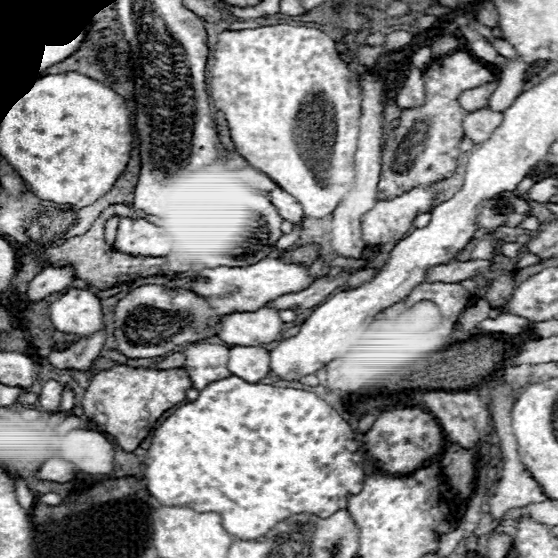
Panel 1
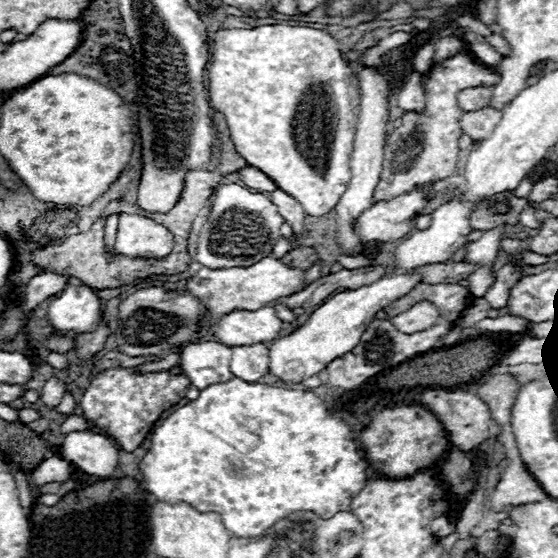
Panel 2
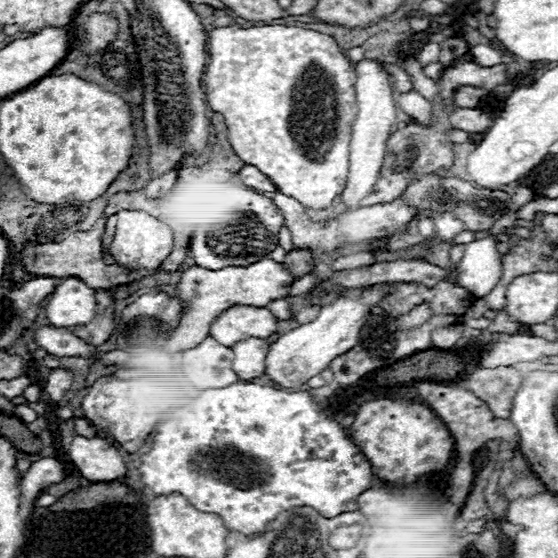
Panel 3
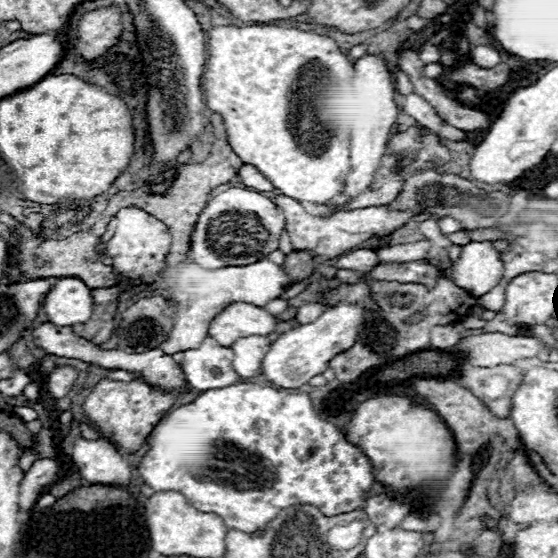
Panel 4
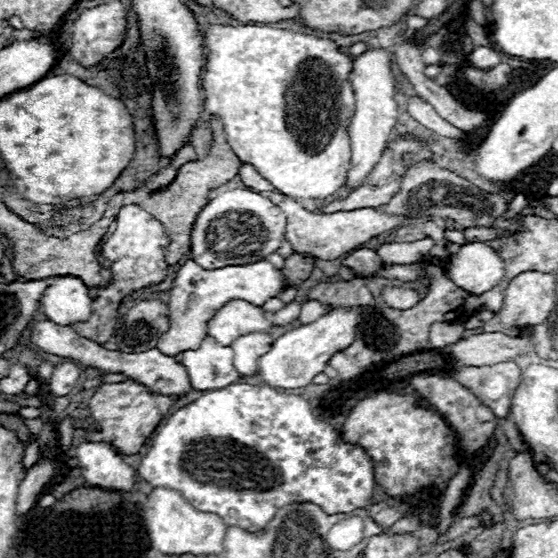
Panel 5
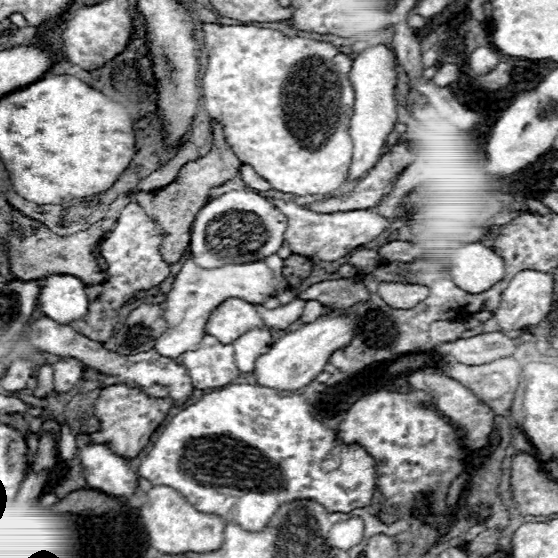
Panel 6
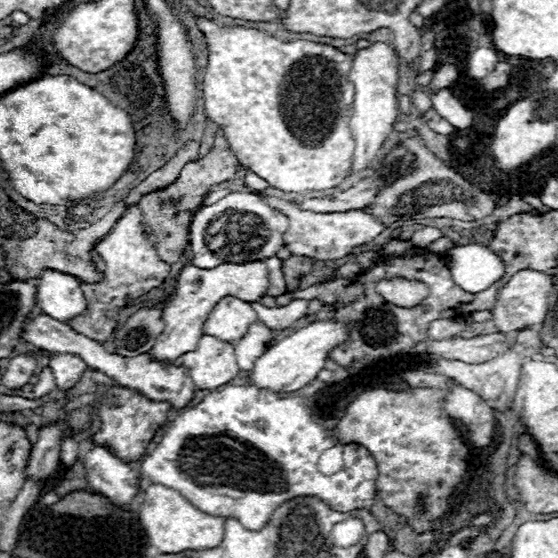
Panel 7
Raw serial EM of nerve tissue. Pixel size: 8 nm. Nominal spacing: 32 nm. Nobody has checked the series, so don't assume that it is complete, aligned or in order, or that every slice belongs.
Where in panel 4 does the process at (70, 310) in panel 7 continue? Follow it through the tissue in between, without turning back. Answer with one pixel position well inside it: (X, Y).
(69, 301)

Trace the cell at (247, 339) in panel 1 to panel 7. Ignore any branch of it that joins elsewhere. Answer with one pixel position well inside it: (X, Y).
(230, 320)

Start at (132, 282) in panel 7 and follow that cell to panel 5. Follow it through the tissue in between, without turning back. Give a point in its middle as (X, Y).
(136, 250)

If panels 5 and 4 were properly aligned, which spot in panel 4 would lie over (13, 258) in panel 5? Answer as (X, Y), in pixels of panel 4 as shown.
(13, 258)

